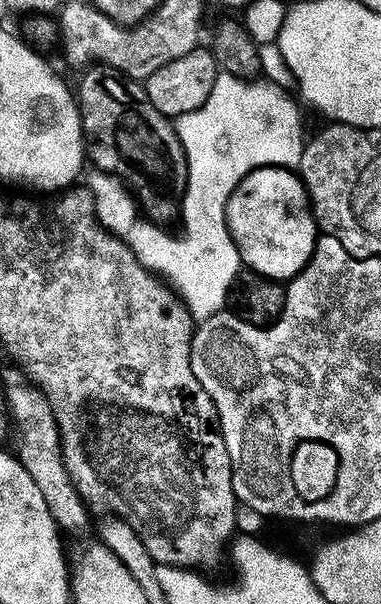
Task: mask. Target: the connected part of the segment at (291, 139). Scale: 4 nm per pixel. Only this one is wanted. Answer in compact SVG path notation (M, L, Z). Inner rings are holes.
M219 71L217 75L209 85L206 100L199 108L184 113L176 120L176 131L178 140L182 143L184 157L184 177L186 176L186 193L183 194L182 200L180 196L180 216L182 212L183 218L186 219L186 232L173 236L162 229L165 227L140 214L135 197L127 191L121 179L101 170L94 170L90 176L90 184L88 183L89 191L94 197L94 211L98 213L98 219L106 231L113 232L119 240L125 240L126 245L134 251L134 257L147 271L157 274L177 293L191 317L198 322L227 307L226 295L238 276L238 268L243 267L238 247L234 245L234 239L230 237L226 225L226 203L234 193L234 187L256 168L273 166L297 169L304 147L302 120L298 117L298 108L276 85L265 84L264 81L258 80L259 78L239 78L231 72Z

